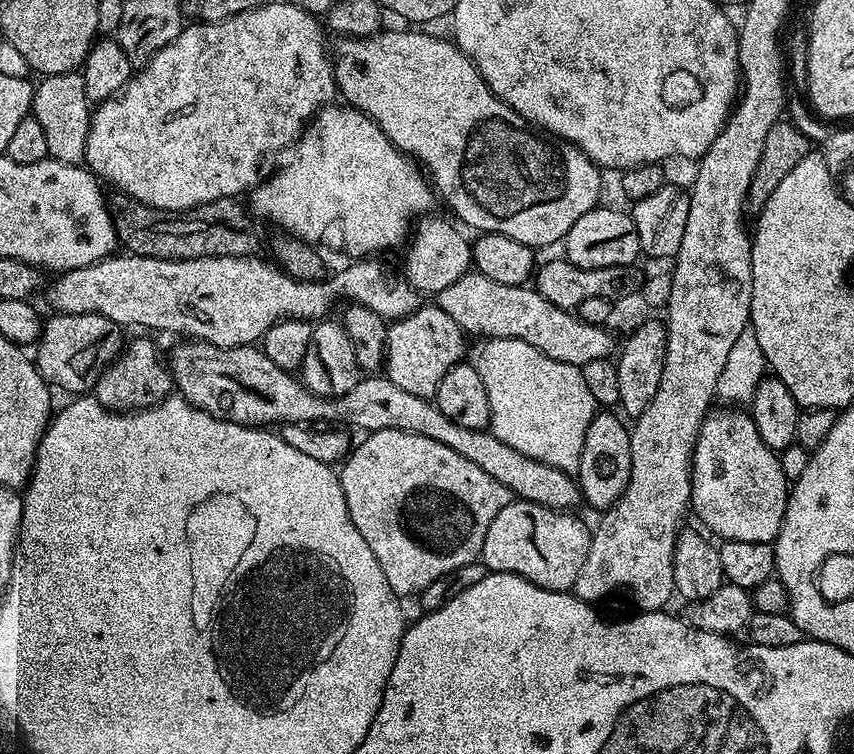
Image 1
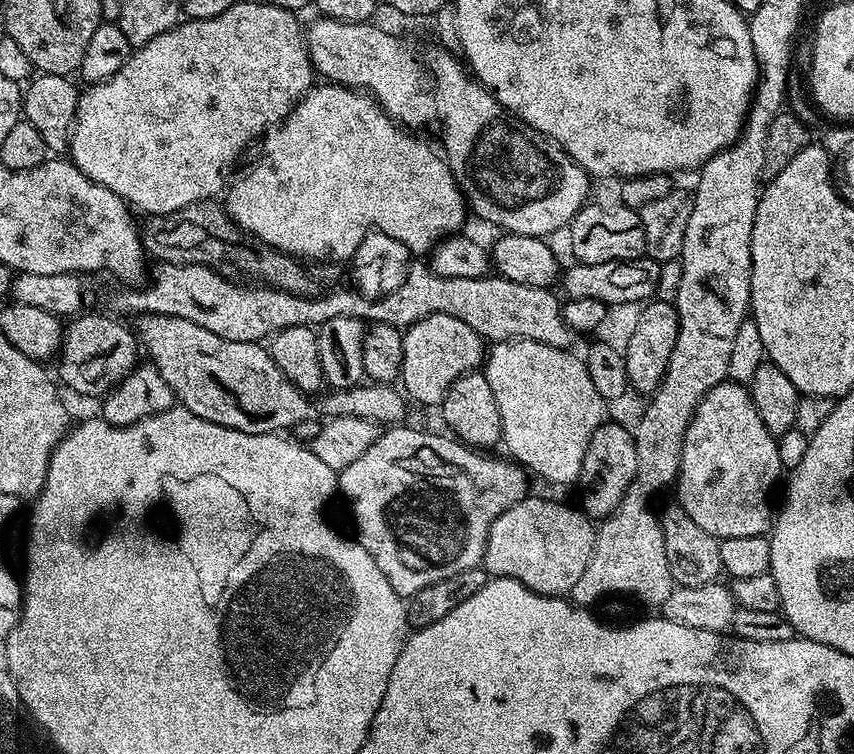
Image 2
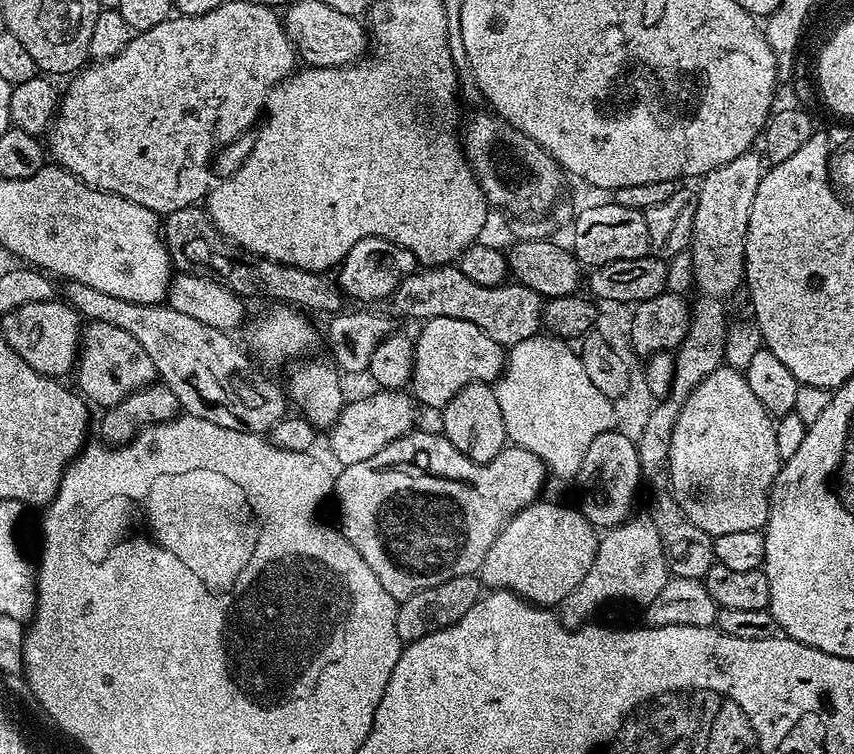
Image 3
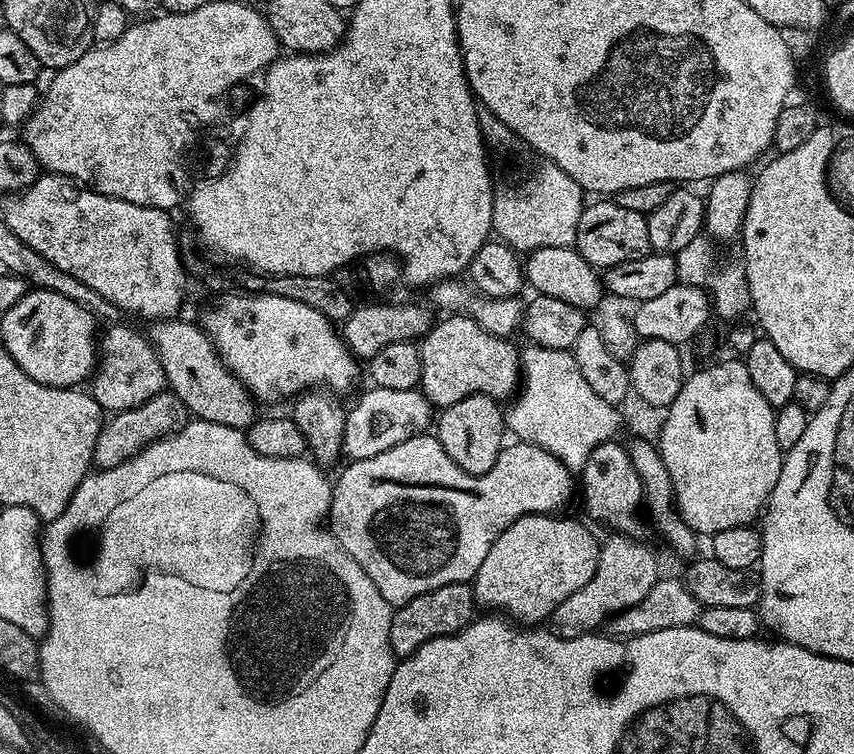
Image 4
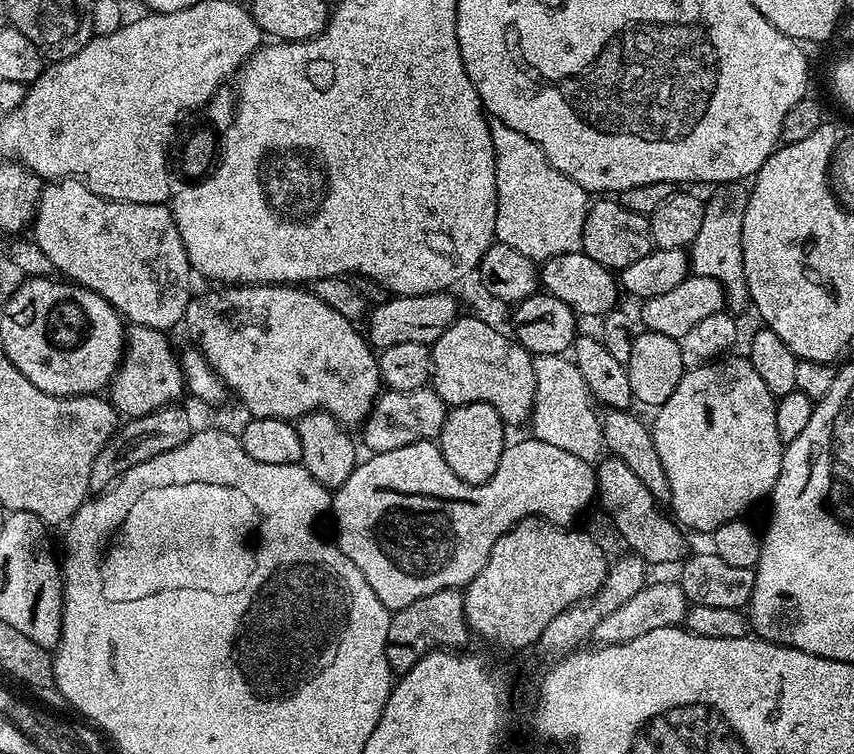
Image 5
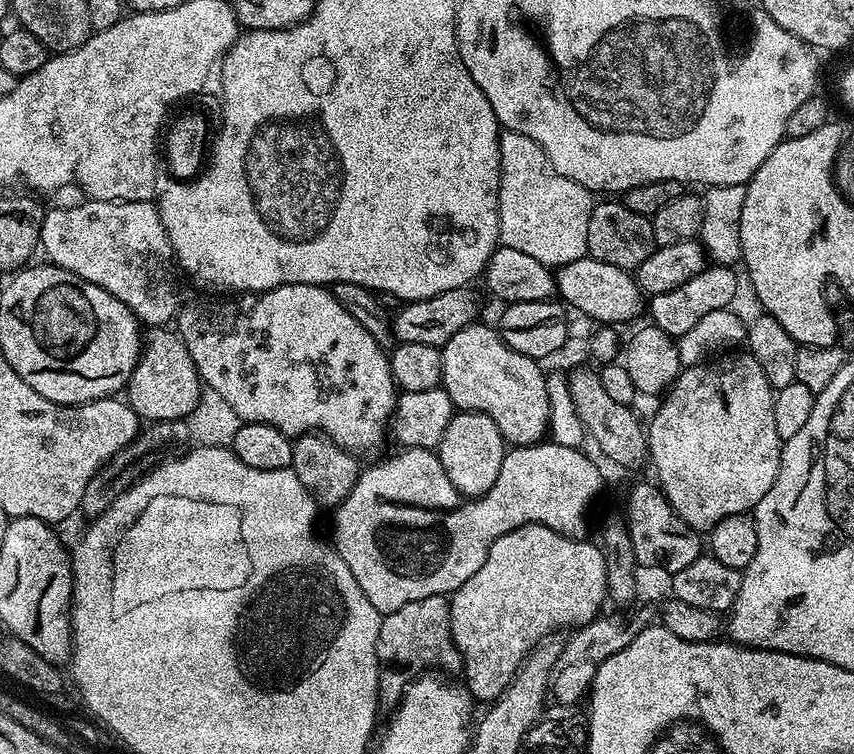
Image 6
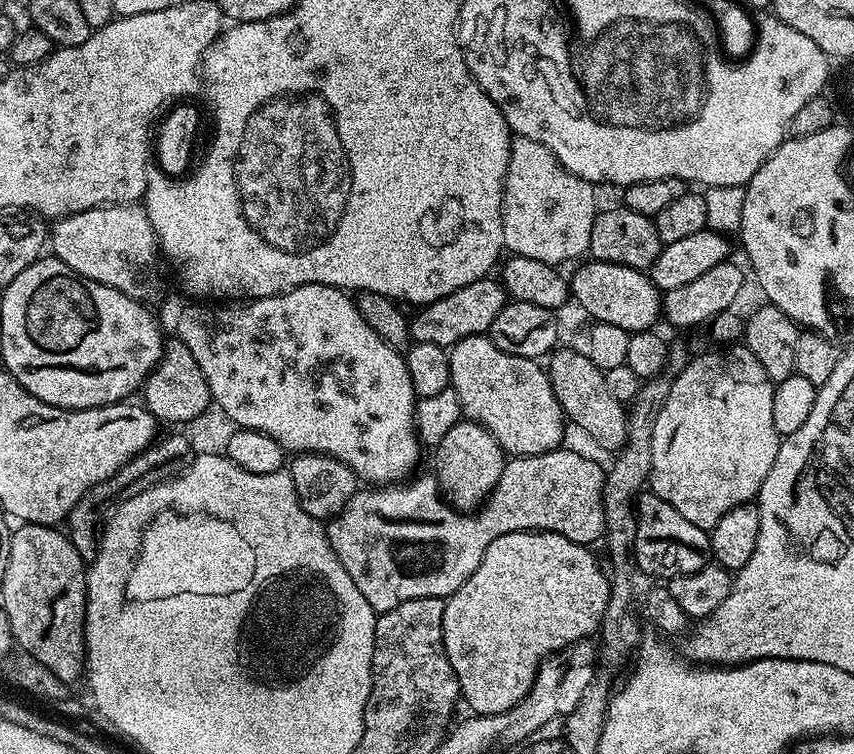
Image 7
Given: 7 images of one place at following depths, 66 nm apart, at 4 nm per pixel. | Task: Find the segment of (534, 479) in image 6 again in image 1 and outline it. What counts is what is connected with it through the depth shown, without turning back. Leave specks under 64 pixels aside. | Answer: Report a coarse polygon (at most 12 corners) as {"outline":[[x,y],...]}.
{"outline":[[367,433],[338,472],[400,598],[473,563],[510,493],[470,458]]}

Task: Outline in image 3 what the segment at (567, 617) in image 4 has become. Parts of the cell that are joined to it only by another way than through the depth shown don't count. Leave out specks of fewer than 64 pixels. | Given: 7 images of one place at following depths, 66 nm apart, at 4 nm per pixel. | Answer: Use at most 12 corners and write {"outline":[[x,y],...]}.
{"outline":[[647,518],[599,537],[594,566],[562,598],[582,628],[607,600],[647,606],[670,578]]}

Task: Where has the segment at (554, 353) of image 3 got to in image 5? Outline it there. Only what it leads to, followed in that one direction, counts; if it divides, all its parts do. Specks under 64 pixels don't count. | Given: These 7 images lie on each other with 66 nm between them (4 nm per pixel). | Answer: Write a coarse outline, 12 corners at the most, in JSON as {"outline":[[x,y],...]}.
{"outline":[[535,357],[531,435],[578,458],[604,448],[576,363]]}

